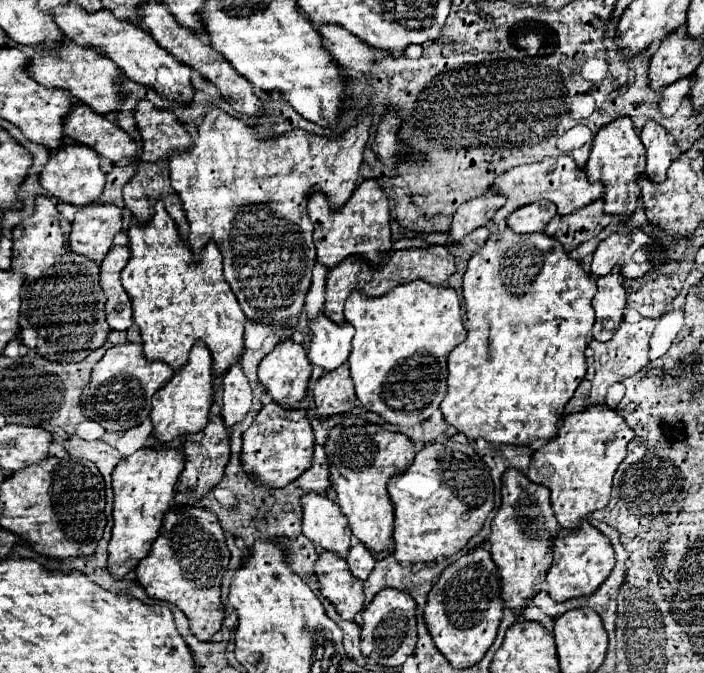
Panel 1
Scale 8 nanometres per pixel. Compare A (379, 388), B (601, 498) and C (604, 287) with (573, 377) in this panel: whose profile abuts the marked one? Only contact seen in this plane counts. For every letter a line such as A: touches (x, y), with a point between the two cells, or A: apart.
A: touches (447, 363)
B: touches (554, 436)
C: touches (593, 307)

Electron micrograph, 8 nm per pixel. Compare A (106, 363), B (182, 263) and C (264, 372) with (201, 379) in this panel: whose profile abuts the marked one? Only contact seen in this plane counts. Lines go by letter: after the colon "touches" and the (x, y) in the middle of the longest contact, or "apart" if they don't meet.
A: touches (156, 391)
B: touches (189, 355)
C: apart

